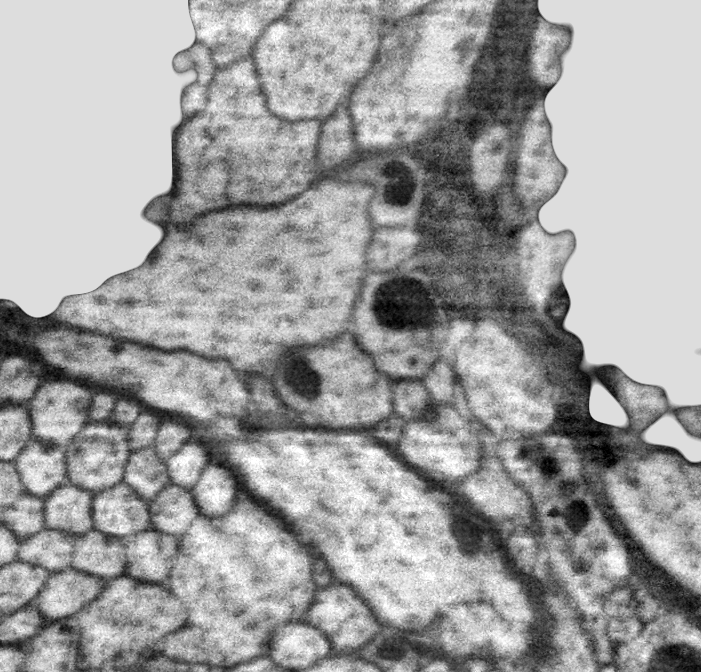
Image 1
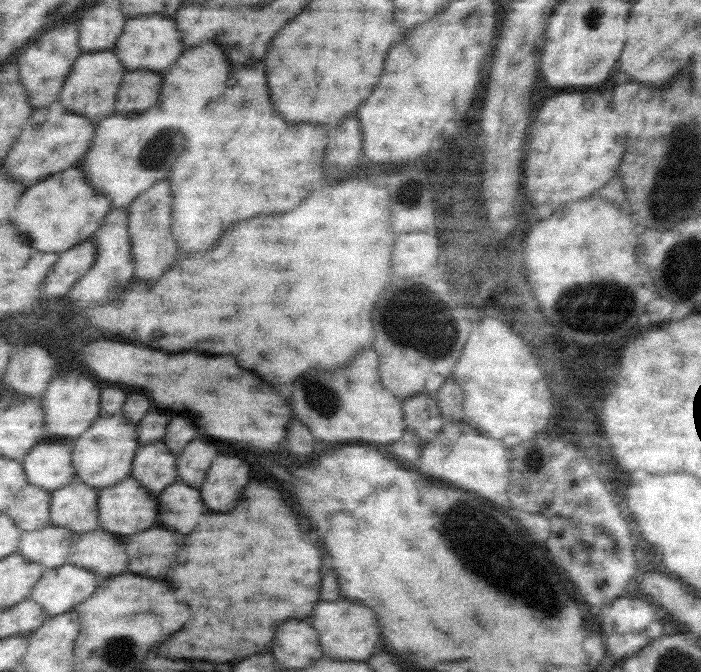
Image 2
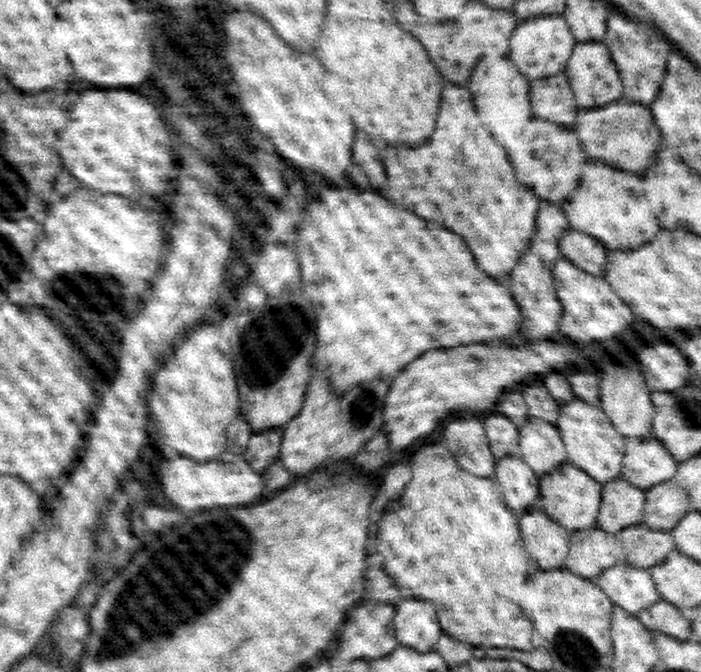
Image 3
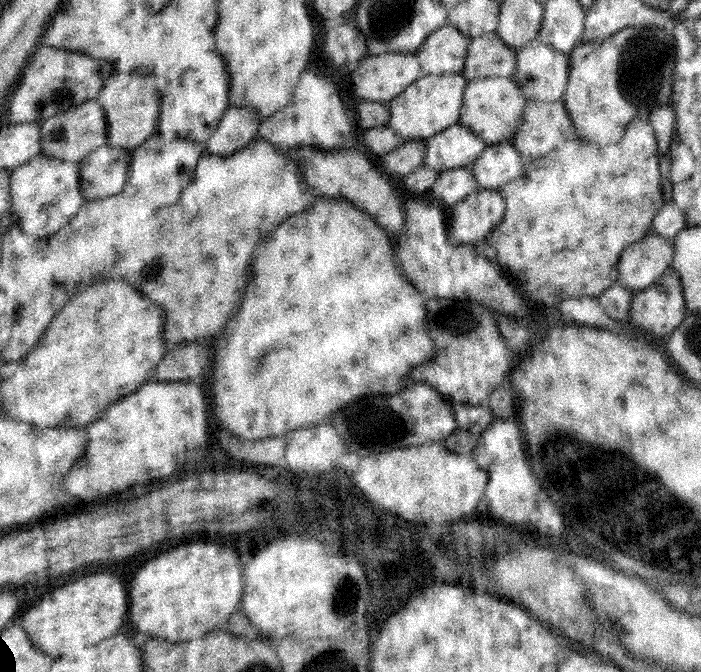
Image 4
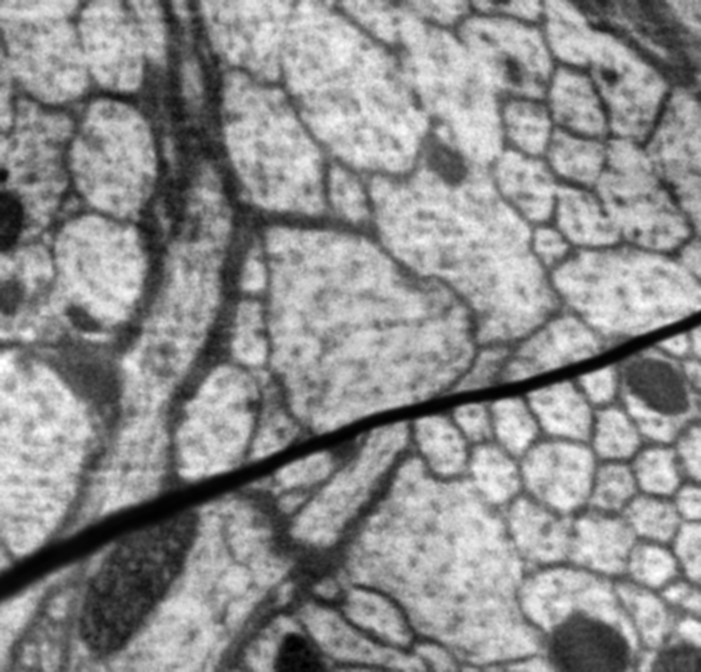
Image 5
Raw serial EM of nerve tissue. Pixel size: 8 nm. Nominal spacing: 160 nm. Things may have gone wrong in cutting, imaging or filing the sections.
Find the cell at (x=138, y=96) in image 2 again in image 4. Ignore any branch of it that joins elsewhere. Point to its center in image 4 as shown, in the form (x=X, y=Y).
(x=100, y=173)

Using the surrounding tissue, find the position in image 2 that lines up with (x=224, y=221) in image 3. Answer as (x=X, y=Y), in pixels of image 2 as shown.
(x=490, y=228)

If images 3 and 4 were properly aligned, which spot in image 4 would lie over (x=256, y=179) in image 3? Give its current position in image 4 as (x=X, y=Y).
(x=210, y=463)

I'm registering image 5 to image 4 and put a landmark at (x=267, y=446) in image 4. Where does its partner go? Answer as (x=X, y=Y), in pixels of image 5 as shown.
(x=269, y=269)

